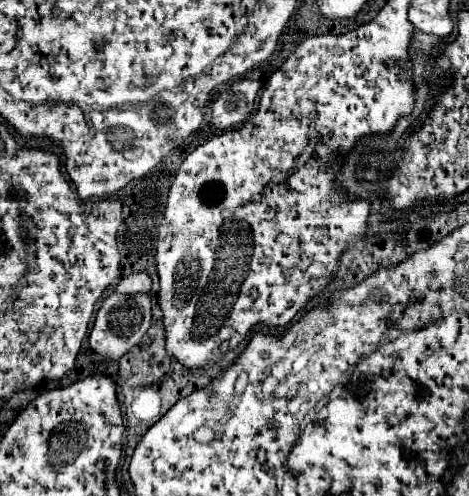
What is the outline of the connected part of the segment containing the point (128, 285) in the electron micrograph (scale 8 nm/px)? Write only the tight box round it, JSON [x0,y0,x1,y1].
[115,273,151,295]

